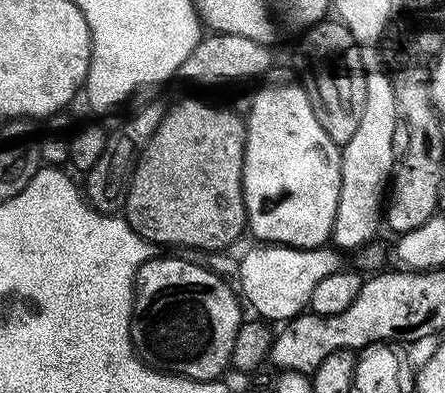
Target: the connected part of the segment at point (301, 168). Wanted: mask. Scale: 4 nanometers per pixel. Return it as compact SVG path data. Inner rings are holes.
M300 83L294 85L265 85L256 90L253 109L247 114L245 127L245 162L243 163L243 195L245 196L245 216L247 229L254 233L261 243L270 245L289 245L292 249L319 249L332 238L335 211L339 207L339 187L341 186L341 149L323 131L319 119L315 115L312 103L305 93L305 86Z

